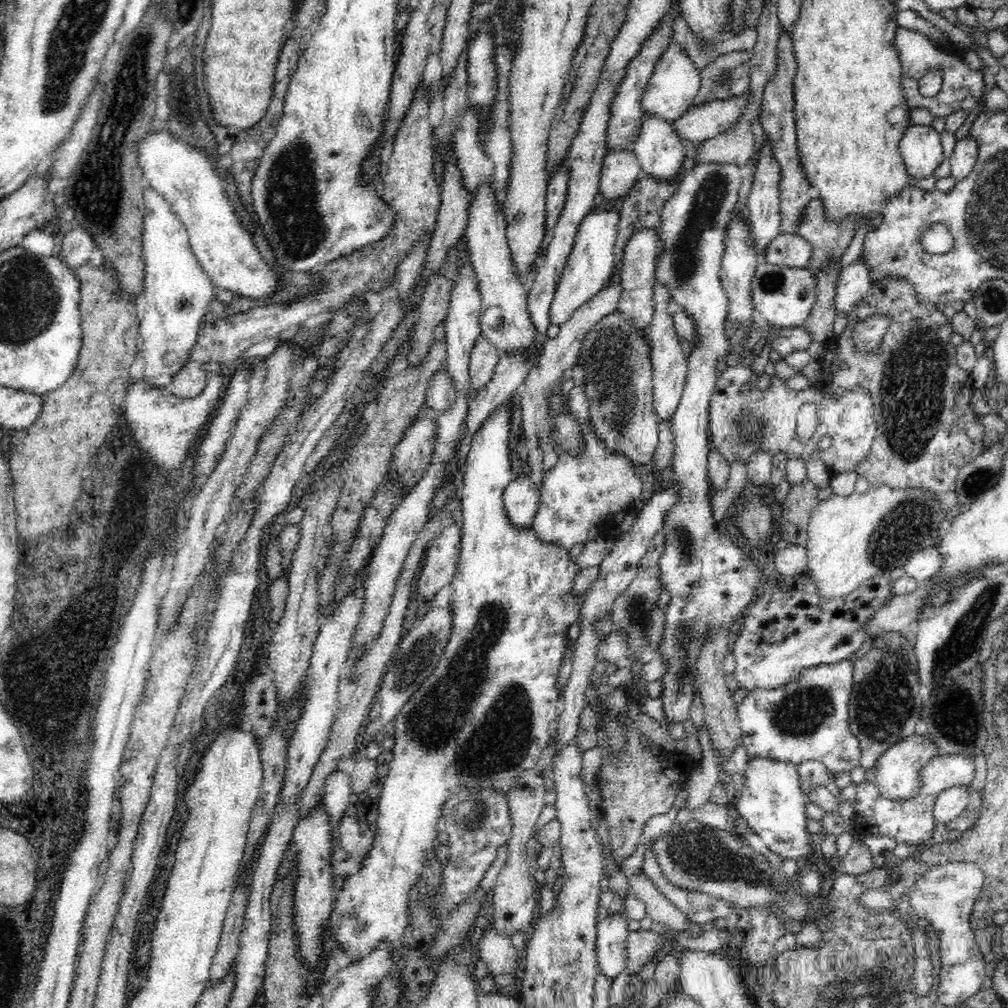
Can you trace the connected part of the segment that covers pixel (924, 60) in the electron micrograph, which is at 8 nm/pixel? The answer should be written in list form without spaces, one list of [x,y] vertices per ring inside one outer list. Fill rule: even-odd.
[[[898,28],[894,36],[894,48],[897,50],[898,58],[902,67],[901,85],[904,91],[909,108],[926,108],[934,118],[945,118],[952,112],[960,109],[962,100],[966,96],[974,96],[978,102],[985,102],[984,97],[984,75],[976,69],[966,65],[963,55],[958,49],[952,48],[951,45],[947,48],[940,48],[934,45],[934,38],[930,38],[916,30],[908,28]],[[941,68],[943,81],[941,91],[934,96],[926,97],[919,93],[917,88],[918,79],[924,76],[928,70],[936,70]]]

